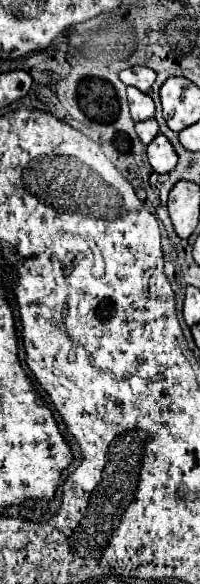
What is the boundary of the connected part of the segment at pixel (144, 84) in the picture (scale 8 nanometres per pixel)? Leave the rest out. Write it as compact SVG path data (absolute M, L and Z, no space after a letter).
M132 66L132 68L126 68L120 72L120 80L126 86L136 86L138 90L148 92L156 80L156 72L150 70L148 66Z

